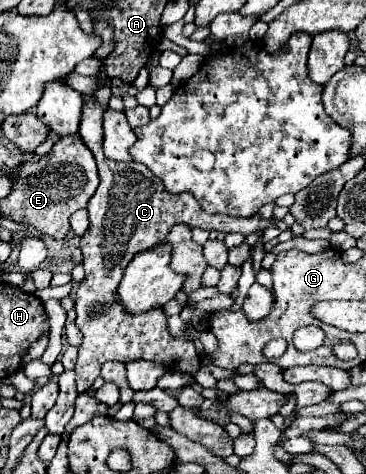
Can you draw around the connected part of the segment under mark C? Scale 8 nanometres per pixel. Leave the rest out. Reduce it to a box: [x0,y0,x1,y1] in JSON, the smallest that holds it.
[75,84,227,394]

